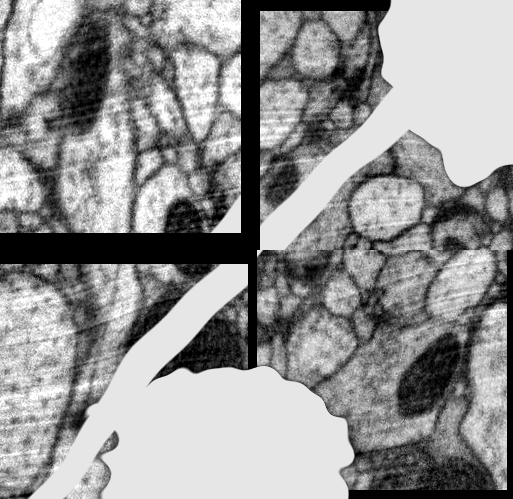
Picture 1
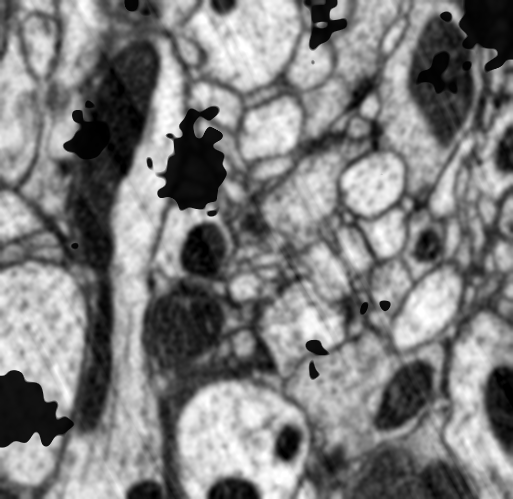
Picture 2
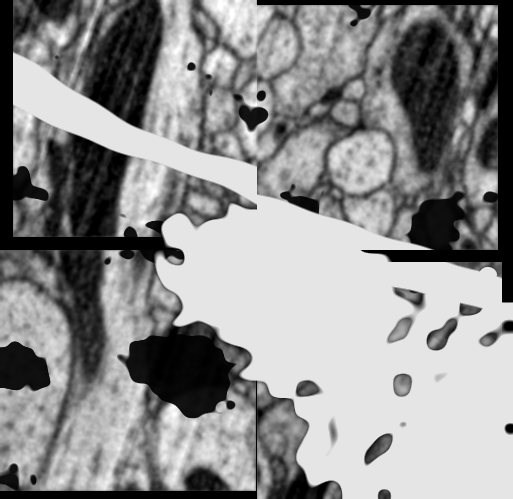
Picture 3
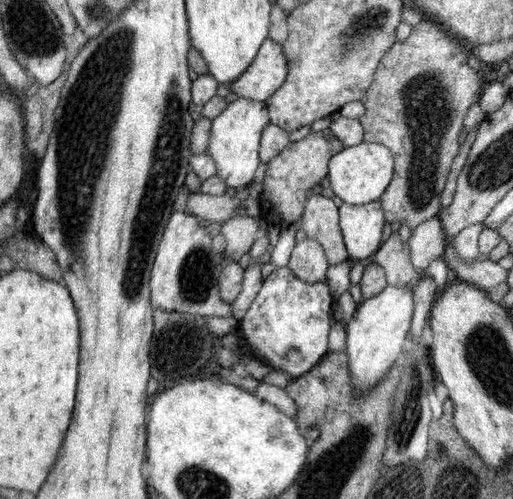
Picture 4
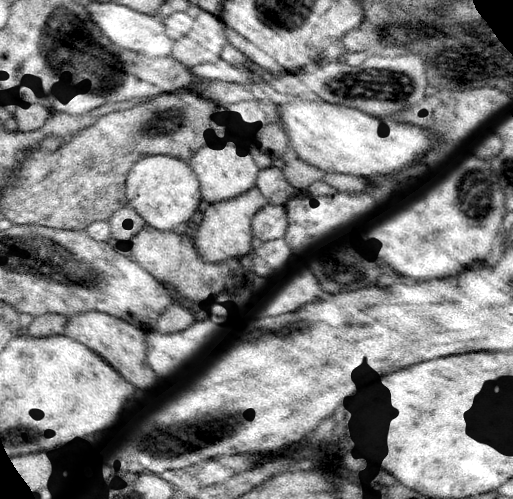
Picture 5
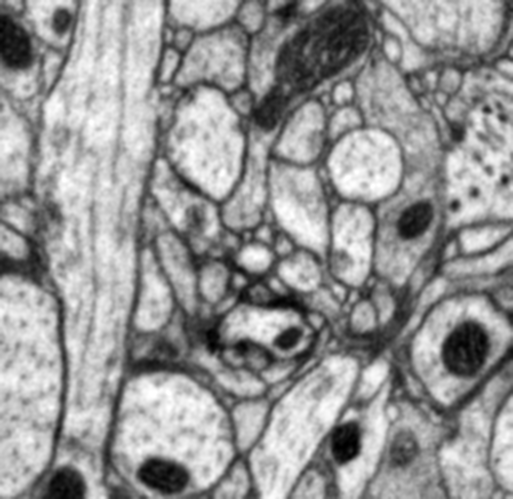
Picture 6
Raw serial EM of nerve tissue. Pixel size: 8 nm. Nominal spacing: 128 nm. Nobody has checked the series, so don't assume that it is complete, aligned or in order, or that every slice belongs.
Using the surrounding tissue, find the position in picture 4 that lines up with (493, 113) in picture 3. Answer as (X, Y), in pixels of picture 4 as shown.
(501, 136)

